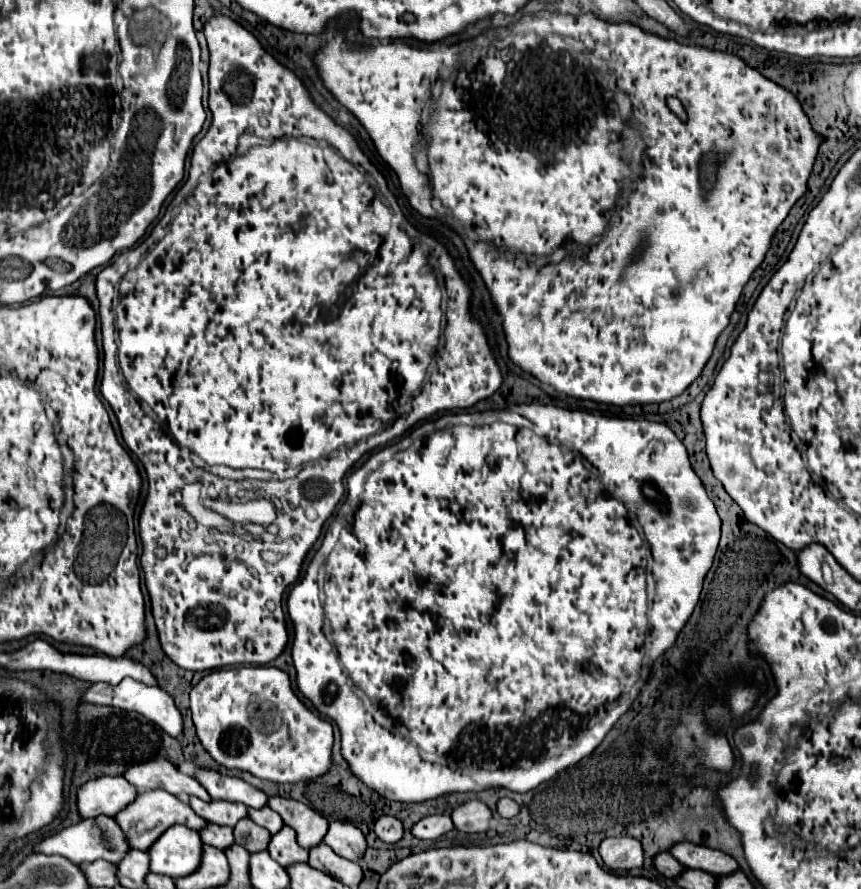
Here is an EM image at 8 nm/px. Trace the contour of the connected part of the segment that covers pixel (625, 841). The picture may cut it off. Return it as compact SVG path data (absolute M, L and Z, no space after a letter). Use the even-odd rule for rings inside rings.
M620 836L620 838L606 838L600 844L600 856L604 864L610 870L634 870L644 866L644 848L640 840L634 840L630 836Z

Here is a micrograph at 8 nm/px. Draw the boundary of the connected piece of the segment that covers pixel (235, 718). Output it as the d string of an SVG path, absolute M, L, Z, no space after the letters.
M266 665L214 670L190 690L190 710L202 746L218 764L228 770L250 772L256 778L276 784L308 782L330 772L334 746L332 724L318 712L304 706L304 702L294 694L290 676L284 670Z

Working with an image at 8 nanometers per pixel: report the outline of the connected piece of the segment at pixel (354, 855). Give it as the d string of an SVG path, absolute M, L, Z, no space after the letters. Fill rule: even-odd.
M332 822L324 844L328 844L338 856L352 862L358 862L366 852L366 836L350 822Z

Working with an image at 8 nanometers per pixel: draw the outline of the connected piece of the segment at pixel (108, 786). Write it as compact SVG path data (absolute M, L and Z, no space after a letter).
M102 776L84 784L78 790L78 810L84 818L94 818L100 814L116 816L138 796L134 784L122 776Z

